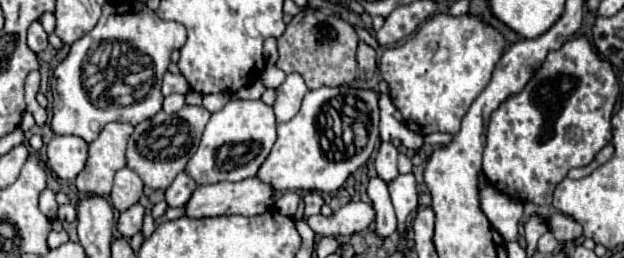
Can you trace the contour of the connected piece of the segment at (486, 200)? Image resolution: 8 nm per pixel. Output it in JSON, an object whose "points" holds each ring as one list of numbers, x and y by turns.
{"points":[[486,185,480,191,480,207,488,221,492,223,492,227,506,241,518,239,518,221,522,217,522,203,518,199,512,199,496,191,492,185]]}

